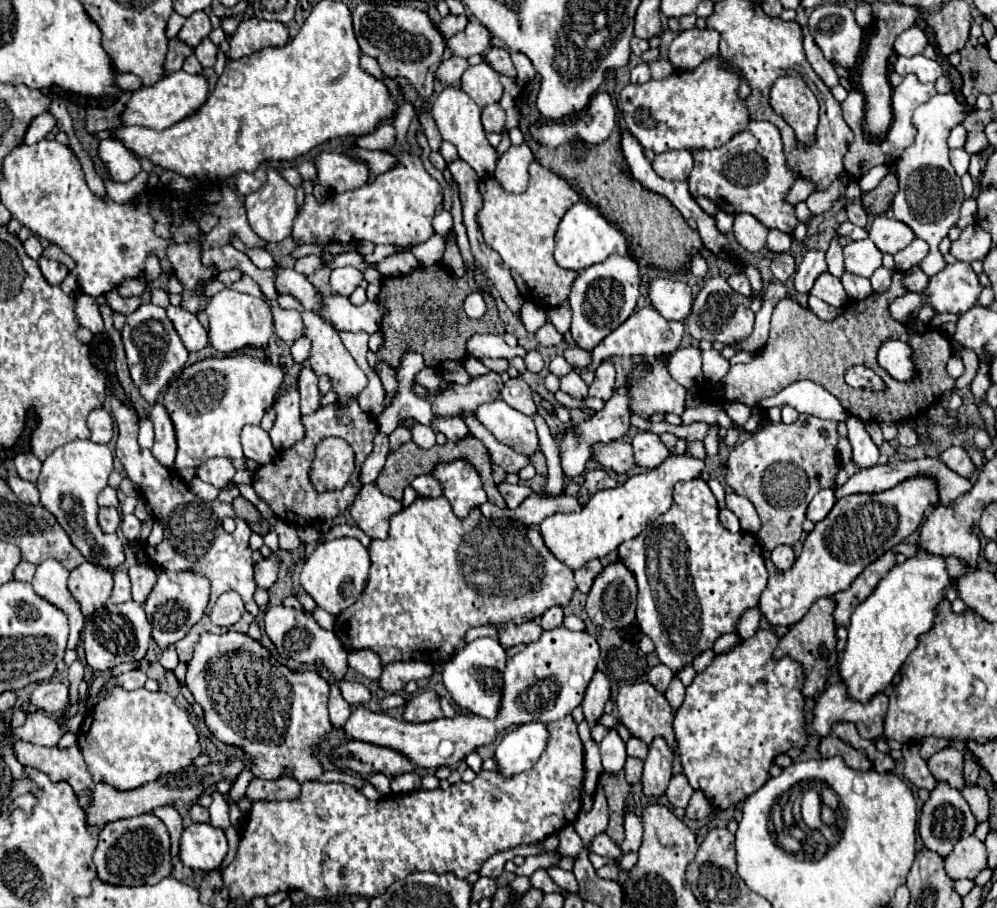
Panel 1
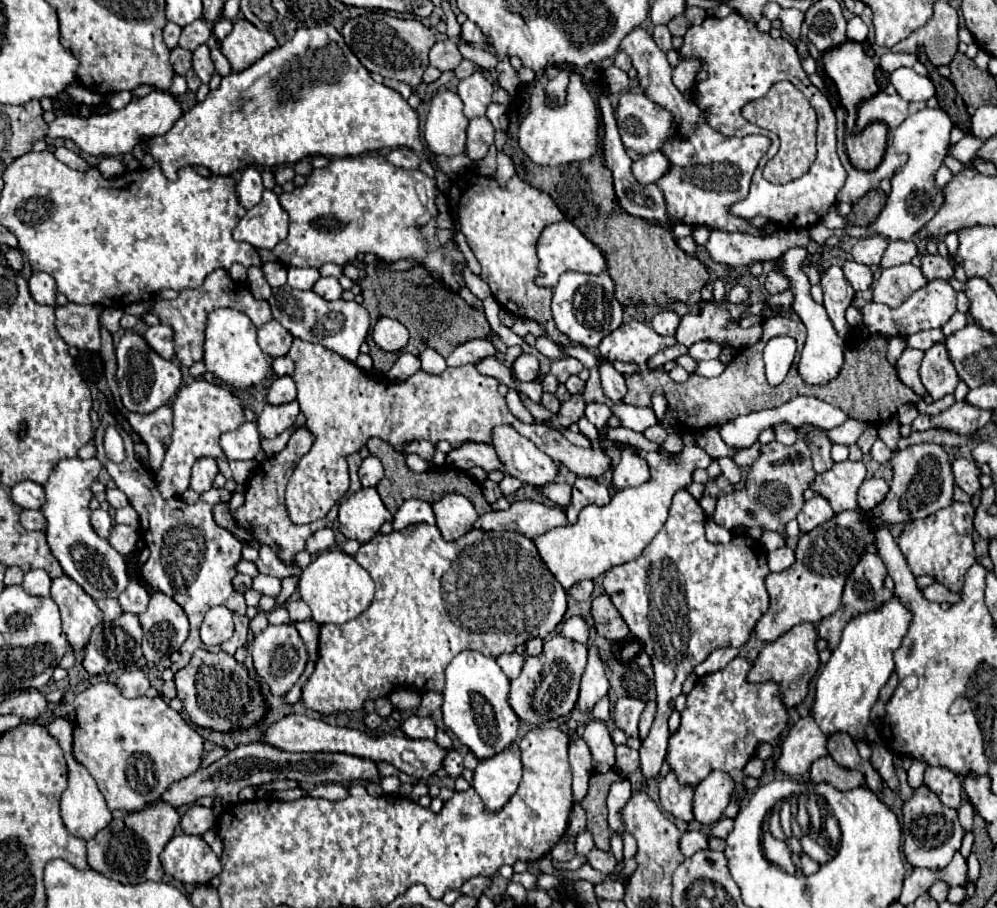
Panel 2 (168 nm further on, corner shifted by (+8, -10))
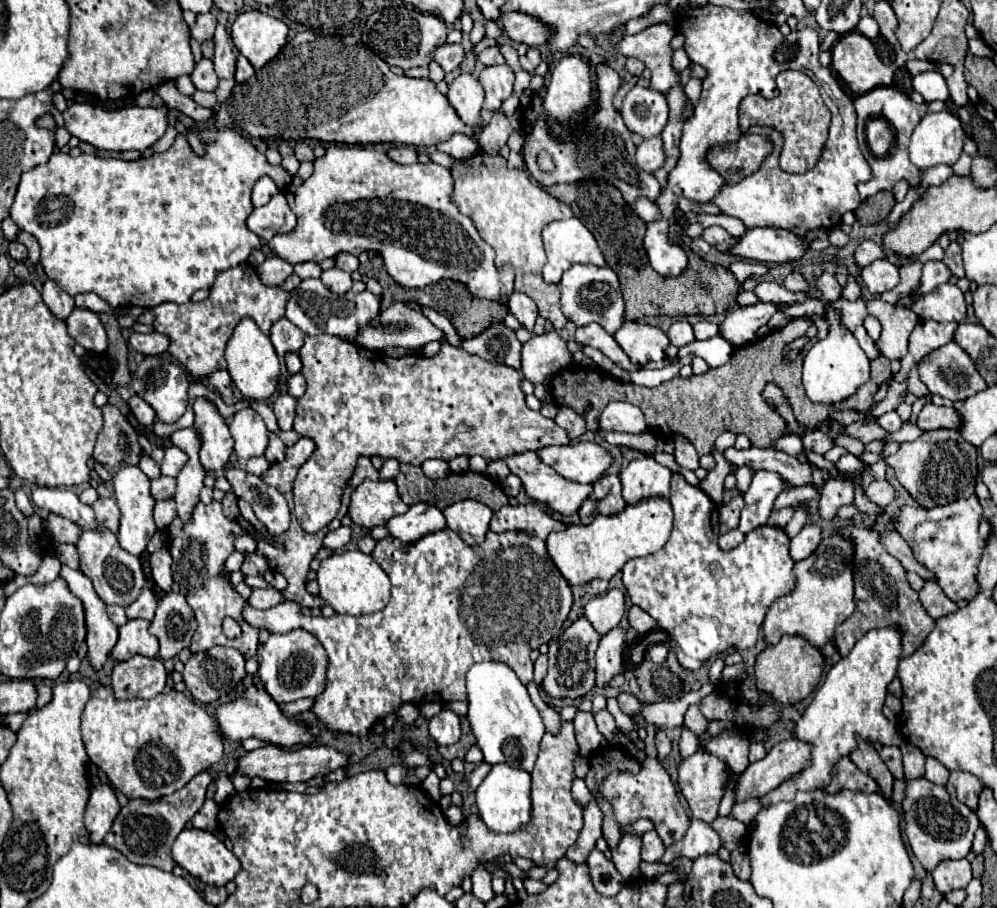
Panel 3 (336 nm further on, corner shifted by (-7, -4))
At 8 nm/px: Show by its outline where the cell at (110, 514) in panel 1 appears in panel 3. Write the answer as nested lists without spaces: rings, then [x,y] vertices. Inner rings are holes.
[[[97,499],[97,503],[93,505],[93,511],[95,511],[97,519],[99,519],[103,525],[107,525],[113,533],[119,531],[121,511],[119,511],[115,499]]]

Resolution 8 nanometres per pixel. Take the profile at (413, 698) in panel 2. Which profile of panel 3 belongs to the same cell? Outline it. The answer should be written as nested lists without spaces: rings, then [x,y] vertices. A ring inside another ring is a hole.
[[[403,703],[397,711],[397,717],[403,723],[413,723],[419,717],[419,707],[415,703]]]

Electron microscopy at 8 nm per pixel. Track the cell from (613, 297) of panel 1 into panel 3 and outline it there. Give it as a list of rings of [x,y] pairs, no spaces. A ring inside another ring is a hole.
[[[573,265],[563,273],[559,281],[561,289],[561,309],[569,321],[577,327],[599,323],[609,335],[613,335],[625,323],[625,299],[621,293],[621,283],[617,273],[611,267],[595,267],[595,265]]]

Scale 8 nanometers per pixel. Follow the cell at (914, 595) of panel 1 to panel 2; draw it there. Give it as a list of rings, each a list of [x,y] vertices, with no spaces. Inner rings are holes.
[[[892,597],[892,601],[884,603],[880,611],[858,615],[846,625],[840,645],[832,651],[830,661],[816,679],[816,695],[810,709],[810,715],[826,737],[848,733],[854,741],[870,743],[866,735],[870,725],[870,709],[878,701],[882,685],[894,671],[892,655],[900,647],[910,621],[910,611],[896,597]]]

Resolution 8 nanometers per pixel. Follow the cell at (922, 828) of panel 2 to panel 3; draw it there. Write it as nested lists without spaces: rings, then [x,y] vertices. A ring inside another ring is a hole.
[[[925,777],[907,781],[907,791],[903,799],[905,811],[905,833],[909,845],[923,865],[925,871],[933,871],[941,861],[947,859],[963,859],[971,851],[973,833],[981,825],[975,811],[971,811],[965,803],[957,801],[947,793],[945,787],[927,781]]]

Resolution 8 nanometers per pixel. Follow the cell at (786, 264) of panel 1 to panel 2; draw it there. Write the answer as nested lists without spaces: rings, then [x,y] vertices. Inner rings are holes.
[[[774,269],[774,271],[766,277],[764,287],[766,287],[766,291],[768,291],[770,295],[774,295],[774,293],[782,293],[782,291],[786,291],[786,289],[790,287],[790,283],[788,283],[788,279],[786,279],[778,269]]]

